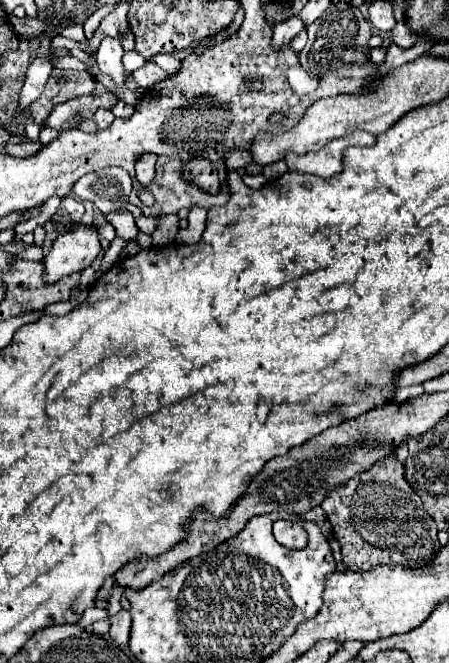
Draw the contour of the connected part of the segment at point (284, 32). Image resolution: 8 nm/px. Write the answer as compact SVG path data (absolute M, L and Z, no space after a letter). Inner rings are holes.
M290 17L288 21L276 23L274 25L274 33L272 33L272 47L274 49L282 49L286 47L300 31L302 31L302 21L298 17Z

